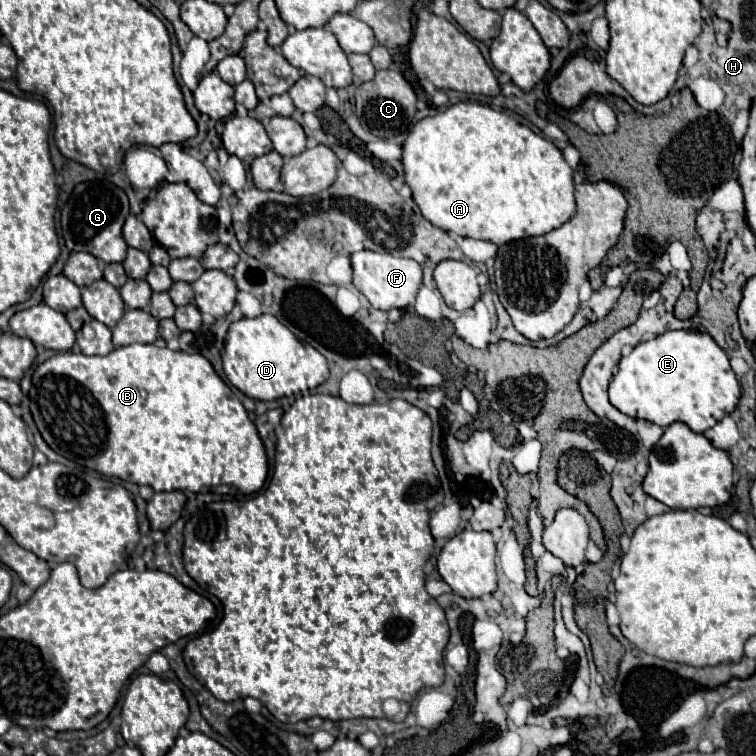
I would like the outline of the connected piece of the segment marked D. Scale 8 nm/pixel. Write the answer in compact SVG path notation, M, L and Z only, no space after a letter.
M273 314L257 318L241 318L227 330L223 350L223 370L233 386L253 400L275 400L283 396L307 393L329 378L327 360L309 344L303 344L295 334L275 320Z

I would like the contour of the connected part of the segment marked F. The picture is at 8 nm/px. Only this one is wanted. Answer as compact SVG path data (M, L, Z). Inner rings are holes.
M361 250L351 256L351 266L353 266L353 286L367 296L373 308L379 310L391 310L391 308L407 308L415 302L415 296L421 286L421 266L411 260L411 258L397 258L391 256L389 252L371 252L371 250Z

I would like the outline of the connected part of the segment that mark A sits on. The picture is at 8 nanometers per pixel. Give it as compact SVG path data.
M459 102L453 104L441 112L437 112L435 116L423 118L421 122L415 124L415 128L411 130L411 134L407 136L405 144L403 144L403 166L405 166L405 182L407 186L413 190L413 200L417 202L421 214L435 224L437 228L443 228L445 232L455 232L459 236L469 236L469 238L479 238L479 240L489 240L493 244L507 244L519 238L527 238L527 236L543 236L559 226L563 226L573 214L575 214L575 198L573 198L573 170L561 150L551 142L541 138L539 134L535 134L531 128L519 124L513 116L505 114L505 112L497 112L489 106L483 104L471 104L471 102Z

